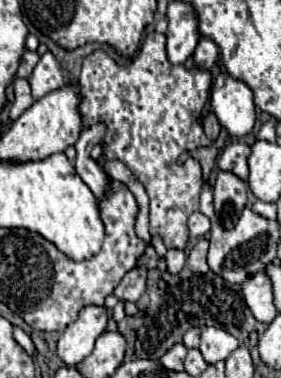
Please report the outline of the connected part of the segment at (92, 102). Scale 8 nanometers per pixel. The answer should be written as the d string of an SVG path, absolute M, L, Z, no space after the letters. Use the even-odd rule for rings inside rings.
M148 33L140 51L132 57L128 65L116 65L104 51L90 53L78 77L78 93L80 93L80 117L84 129L92 123L106 125L106 135L102 139L102 155L98 165L104 161L118 159L122 161L134 177L144 185L150 197L150 233L160 235L166 249L184 249L188 241L186 223L188 217L198 211L200 189L202 189L202 171L196 159L186 159L184 165L178 165L182 153L194 151L198 147L210 145L208 137L202 131L202 107L210 95L212 77L210 71L198 71L196 67L186 69L184 65L172 65L166 57L166 37L162 33Z

